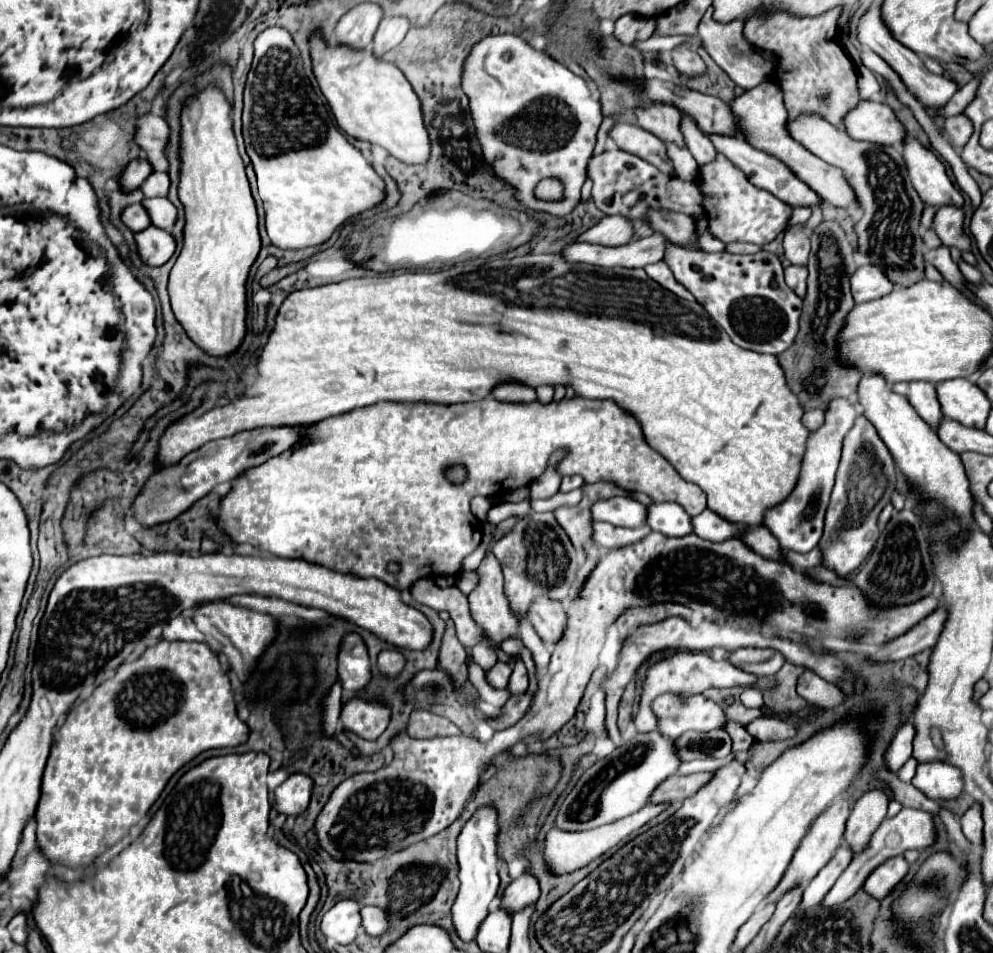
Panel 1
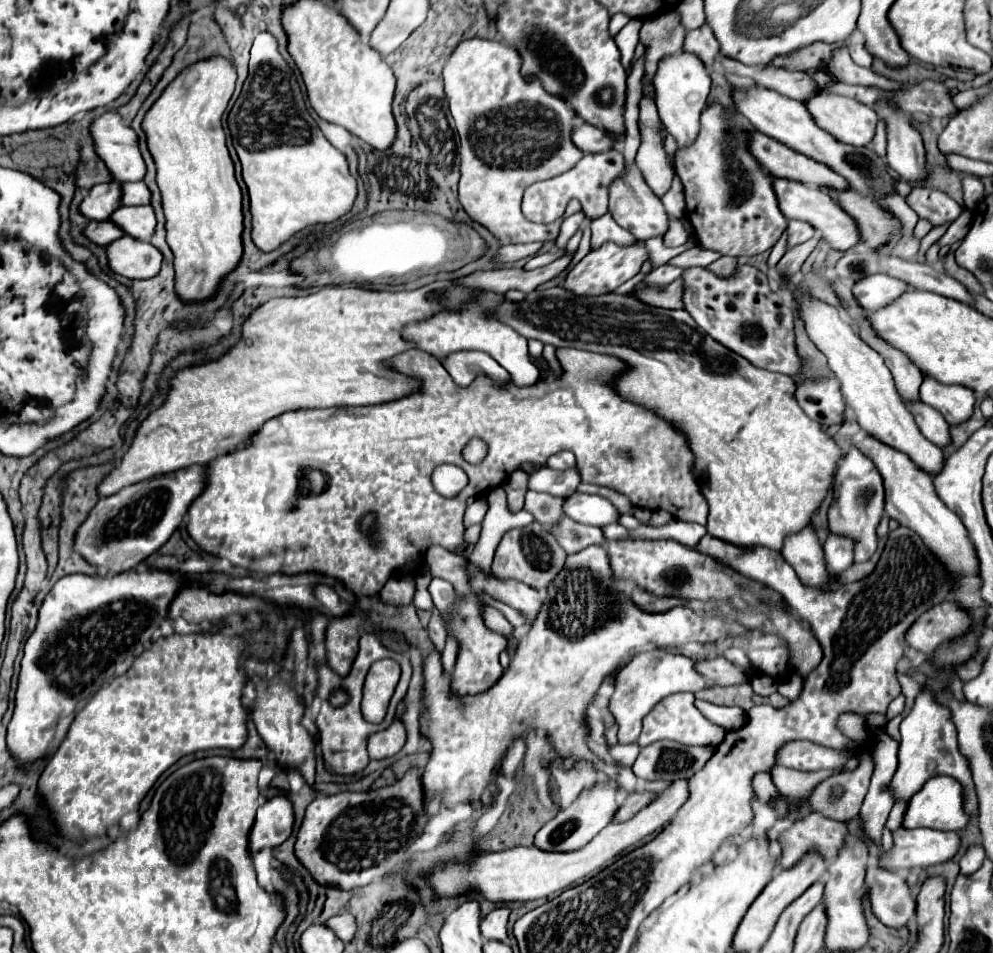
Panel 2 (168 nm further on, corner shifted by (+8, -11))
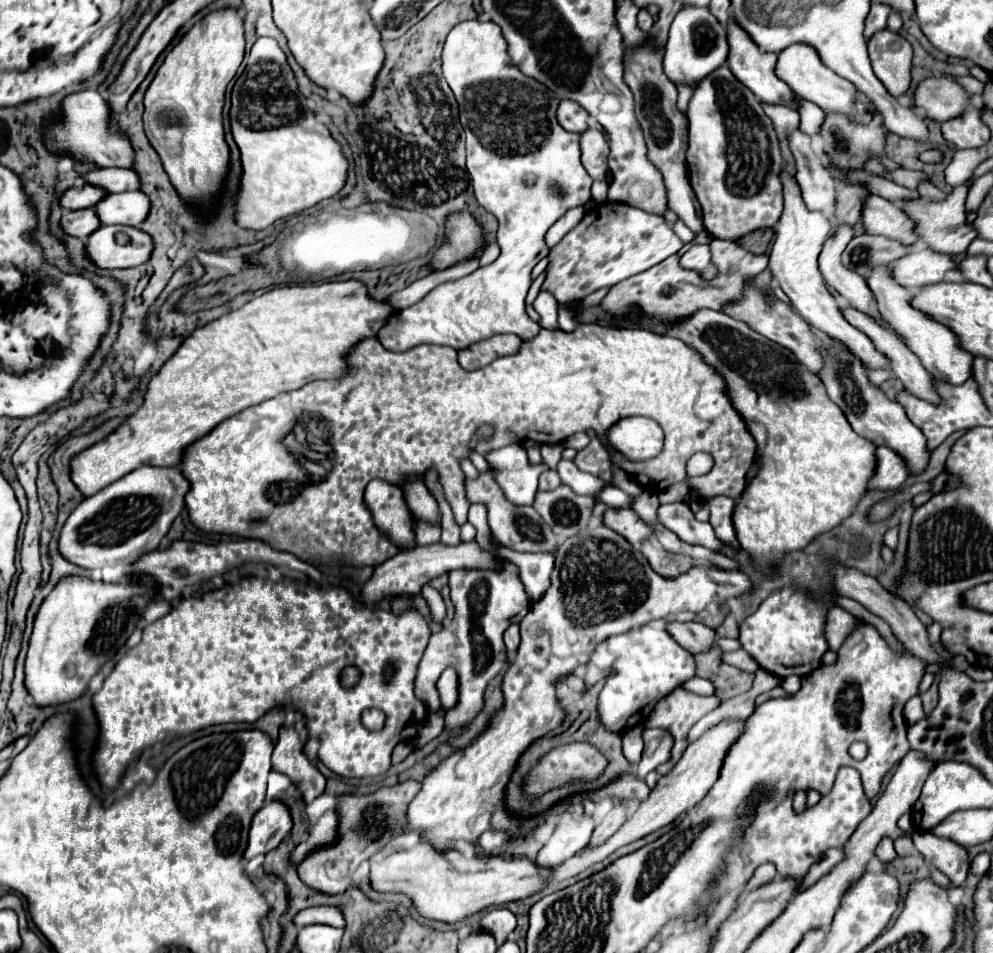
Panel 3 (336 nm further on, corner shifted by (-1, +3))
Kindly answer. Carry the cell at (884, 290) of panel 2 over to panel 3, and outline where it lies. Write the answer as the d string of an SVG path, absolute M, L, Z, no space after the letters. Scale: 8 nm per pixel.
M928 248L914 250L908 256L890 262L888 266L890 266L892 278L908 290L916 290L926 284L942 282L948 270L958 268L950 256L932 252Z

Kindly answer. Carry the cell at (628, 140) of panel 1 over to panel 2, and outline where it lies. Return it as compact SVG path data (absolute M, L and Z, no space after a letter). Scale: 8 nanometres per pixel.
M575 124L573 132L571 132L571 142L575 142L575 146L581 152L601 152L605 148L613 148L615 146L615 138L609 138L601 128L595 128L591 124Z

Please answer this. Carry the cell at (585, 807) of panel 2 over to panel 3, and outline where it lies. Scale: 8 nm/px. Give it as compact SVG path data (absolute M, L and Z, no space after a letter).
M564 812L560 816L560 822L550 836L550 840L544 844L544 848L538 852L538 860L542 866L556 866L564 858L574 856L580 848L584 848L590 842L594 830L594 818L590 814L582 814L582 818L576 818L570 812Z

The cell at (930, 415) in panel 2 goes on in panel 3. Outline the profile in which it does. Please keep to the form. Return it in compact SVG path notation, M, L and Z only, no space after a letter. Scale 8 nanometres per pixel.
M834 292L834 296L836 296L836 300L840 302L840 306L844 308L844 316L846 316L846 320L848 320L848 322L852 322L852 326L860 328L866 336L870 336L870 338L874 340L876 348L880 348L880 352L884 352L884 354L888 356L888 360L890 360L890 368L892 368L894 376L904 384L904 390L906 390L906 392L910 392L910 394L914 394L914 396L916 396L916 398L920 398L920 400L926 400L926 402L934 404L934 406L936 406L936 404L940 404L940 396L938 396L938 392L936 392L934 380L932 380L932 376L924 370L924 366L920 364L918 356L914 356L914 354L908 350L908 346L906 346L906 344L900 344L900 340L896 340L896 336L892 336L890 332L884 332L884 328L880 328L878 324L872 324L872 320L868 320L862 312L856 312L854 308L848 308L848 304L844 304L844 300L842 300L842 296L840 296L840 294L836 294L836 292Z

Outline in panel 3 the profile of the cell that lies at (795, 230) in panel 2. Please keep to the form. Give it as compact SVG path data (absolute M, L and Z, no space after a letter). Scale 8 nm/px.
M800 130L790 134L790 150L796 158L796 180L802 190L802 200L810 212L824 212L834 204L834 180L822 166L822 160L810 146L810 136Z

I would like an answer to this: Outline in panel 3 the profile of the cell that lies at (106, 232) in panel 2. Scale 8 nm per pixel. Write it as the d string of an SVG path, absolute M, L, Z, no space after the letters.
M92 208L66 210L66 212L62 214L62 224L64 224L64 230L66 230L68 234L78 236L78 238L84 238L84 240L102 226L98 214L96 214Z

